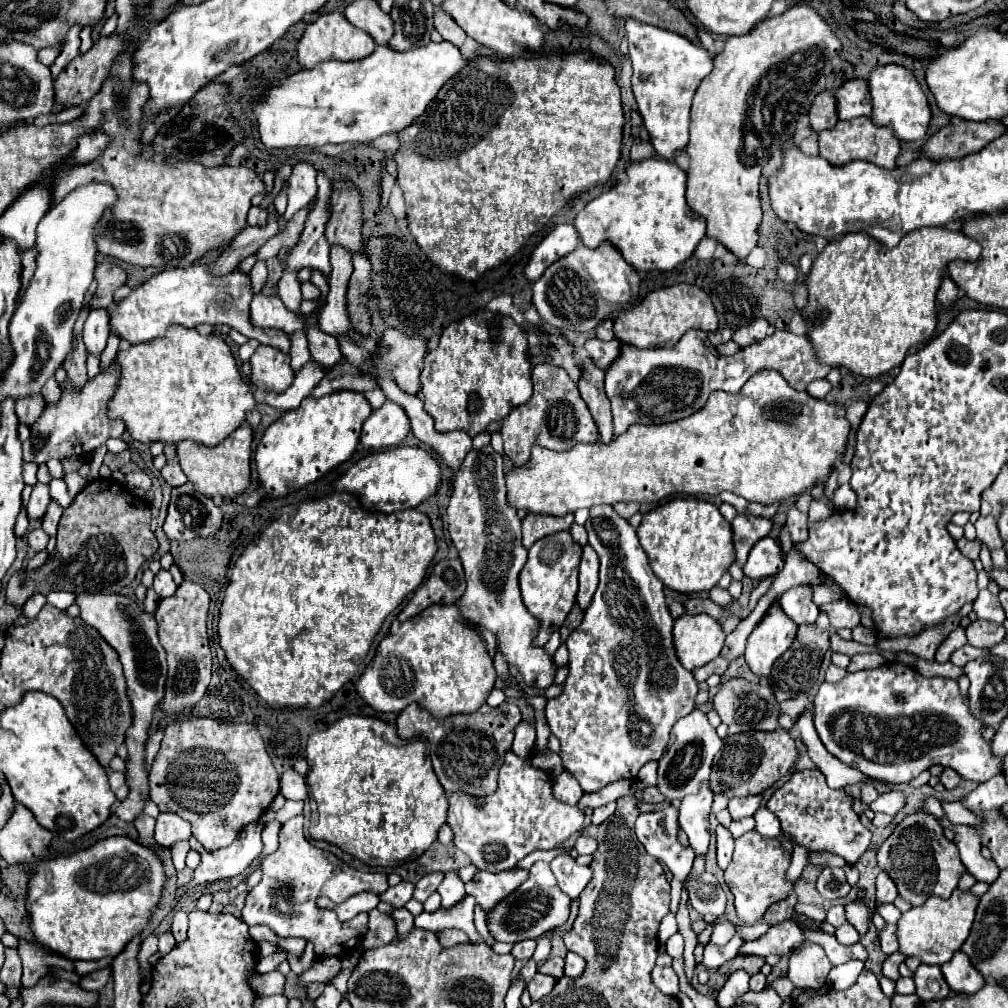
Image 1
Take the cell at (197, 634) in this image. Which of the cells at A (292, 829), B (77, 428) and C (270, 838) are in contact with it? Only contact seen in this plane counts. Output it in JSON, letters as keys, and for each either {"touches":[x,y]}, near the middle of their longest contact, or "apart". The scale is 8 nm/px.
{"A":"apart","B":"apart","C":"apart"}

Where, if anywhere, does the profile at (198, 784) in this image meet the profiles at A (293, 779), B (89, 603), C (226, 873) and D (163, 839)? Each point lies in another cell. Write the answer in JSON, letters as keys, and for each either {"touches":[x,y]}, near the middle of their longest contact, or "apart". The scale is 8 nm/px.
{"A":{"touches":[279,783]},"B":{"touches":[148,785]},"C":{"touches":[225,846]},"D":{"touches":[182,818]}}

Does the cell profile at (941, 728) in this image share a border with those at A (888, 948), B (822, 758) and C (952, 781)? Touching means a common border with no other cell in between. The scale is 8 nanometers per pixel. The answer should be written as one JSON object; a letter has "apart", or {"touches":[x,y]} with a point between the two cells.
{"A":"apart","B":{"touches":[840,759]},"C":{"touches":[954,770]}}

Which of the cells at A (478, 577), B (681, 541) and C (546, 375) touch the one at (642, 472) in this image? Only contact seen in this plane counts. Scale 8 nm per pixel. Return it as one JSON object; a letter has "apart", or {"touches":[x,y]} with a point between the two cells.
{"A":{"touches":[506,494]},"B":{"touches":[679,495]},"C":{"touches":[553,449]}}

